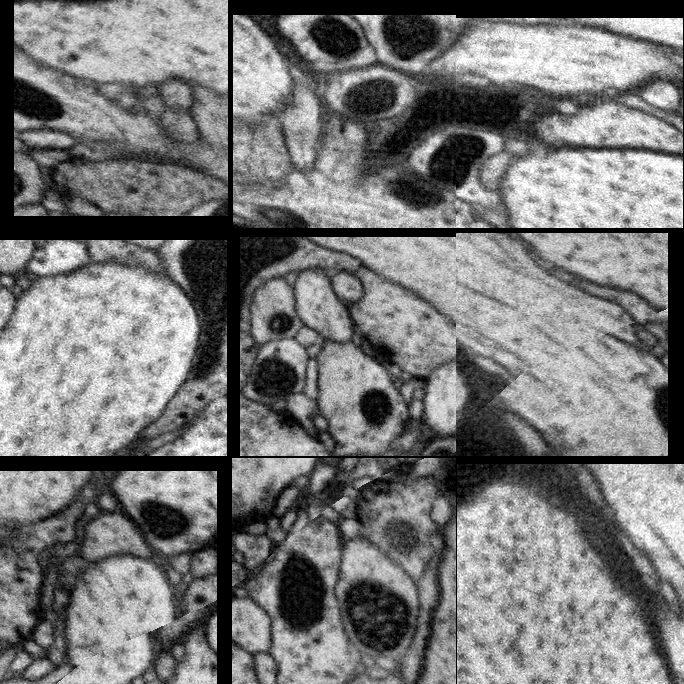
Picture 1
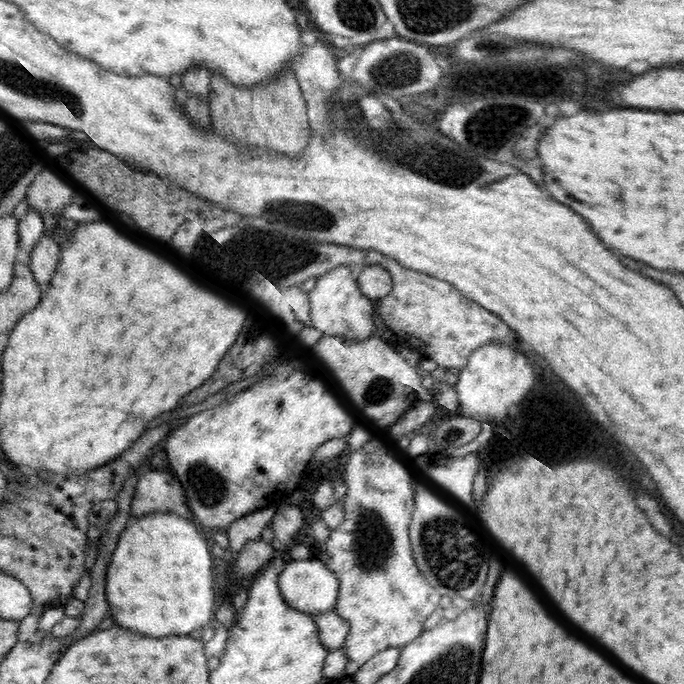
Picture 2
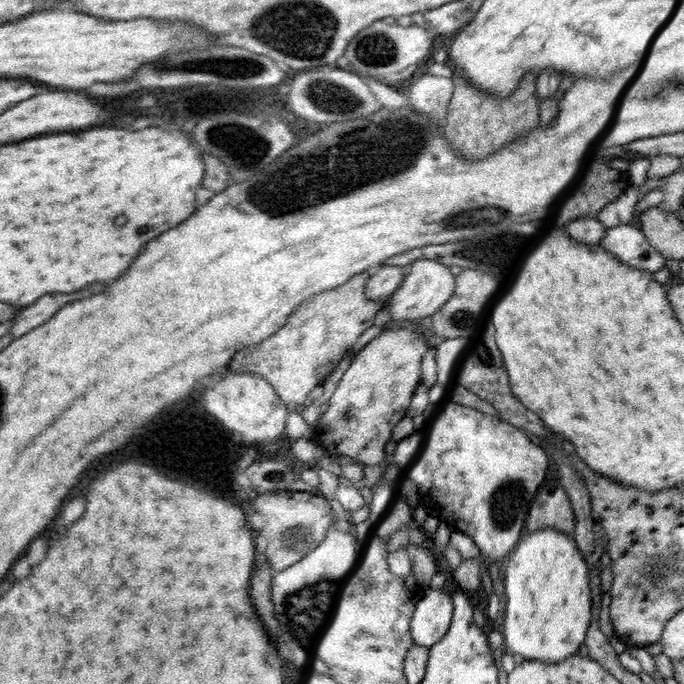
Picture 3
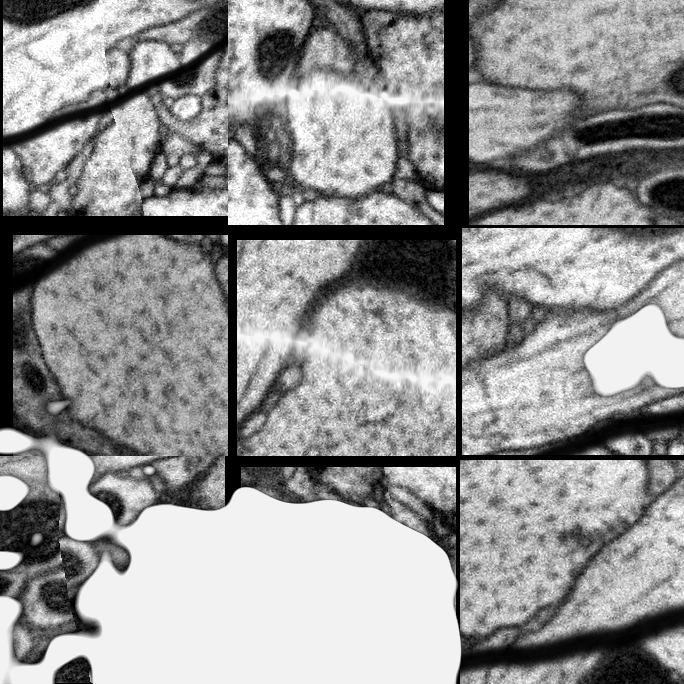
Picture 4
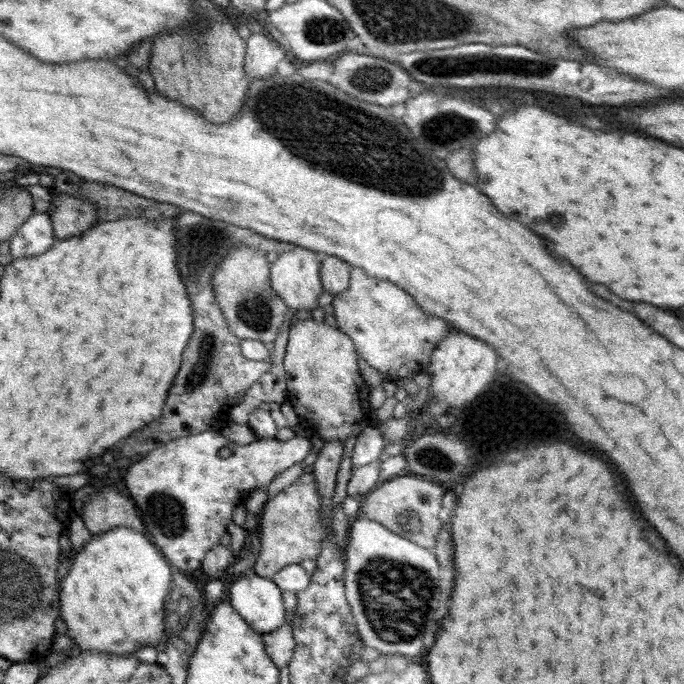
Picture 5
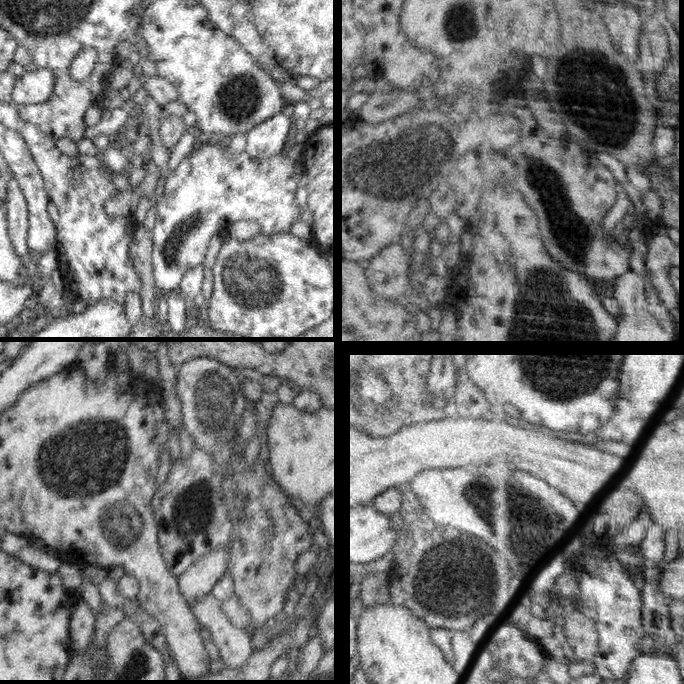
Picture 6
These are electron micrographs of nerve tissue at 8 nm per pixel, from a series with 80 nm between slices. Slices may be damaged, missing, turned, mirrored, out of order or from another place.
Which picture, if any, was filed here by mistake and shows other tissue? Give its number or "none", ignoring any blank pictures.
6

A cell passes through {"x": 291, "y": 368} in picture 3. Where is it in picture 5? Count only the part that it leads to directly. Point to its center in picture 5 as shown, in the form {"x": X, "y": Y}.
{"x": 388, "y": 329}

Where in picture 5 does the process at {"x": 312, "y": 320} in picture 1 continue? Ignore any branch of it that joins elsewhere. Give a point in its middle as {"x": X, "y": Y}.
{"x": 294, "y": 277}

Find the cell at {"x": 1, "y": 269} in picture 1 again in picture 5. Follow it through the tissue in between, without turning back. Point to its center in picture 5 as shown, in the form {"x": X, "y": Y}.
{"x": 3, "y": 218}

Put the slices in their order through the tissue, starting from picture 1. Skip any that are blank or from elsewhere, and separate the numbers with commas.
1, 2, 3, 4, 5

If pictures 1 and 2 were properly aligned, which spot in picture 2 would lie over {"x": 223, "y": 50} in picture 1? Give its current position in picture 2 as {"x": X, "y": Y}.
{"x": 241, "y": 50}

